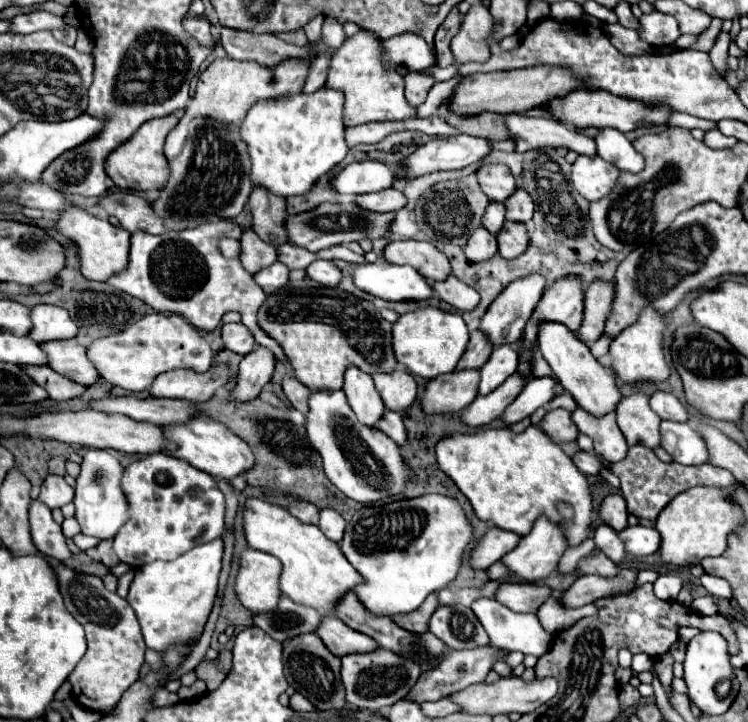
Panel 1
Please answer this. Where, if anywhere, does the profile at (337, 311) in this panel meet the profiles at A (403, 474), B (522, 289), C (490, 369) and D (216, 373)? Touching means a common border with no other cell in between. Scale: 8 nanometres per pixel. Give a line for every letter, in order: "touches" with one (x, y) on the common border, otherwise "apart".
A: touches (328, 389)
B: apart
C: apart
D: apart

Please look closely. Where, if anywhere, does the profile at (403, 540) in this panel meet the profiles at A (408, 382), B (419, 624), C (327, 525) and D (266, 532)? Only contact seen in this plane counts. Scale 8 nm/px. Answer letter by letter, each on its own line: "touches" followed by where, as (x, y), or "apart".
A: apart
B: touches (418, 605)
C: touches (343, 532)
D: touches (352, 567)

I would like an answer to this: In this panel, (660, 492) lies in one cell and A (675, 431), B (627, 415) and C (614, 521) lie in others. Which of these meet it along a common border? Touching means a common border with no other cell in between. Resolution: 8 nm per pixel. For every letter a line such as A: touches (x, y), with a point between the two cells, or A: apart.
A: touches (689, 464)
B: touches (642, 444)
C: touches (625, 502)

